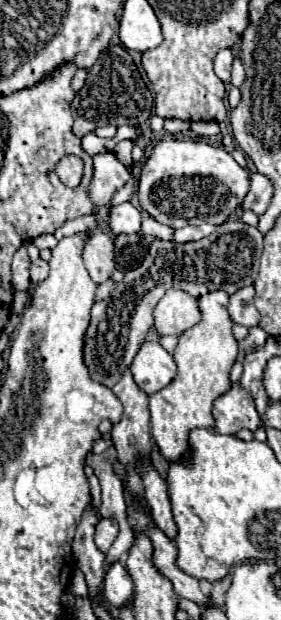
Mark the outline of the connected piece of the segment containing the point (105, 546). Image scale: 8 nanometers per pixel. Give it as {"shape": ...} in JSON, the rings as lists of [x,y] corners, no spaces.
{"shape":[[[100,520],[96,524],[96,534],[94,534],[96,548],[106,554],[110,550],[112,542],[116,540],[116,534],[118,534],[118,522],[116,520]]]}

